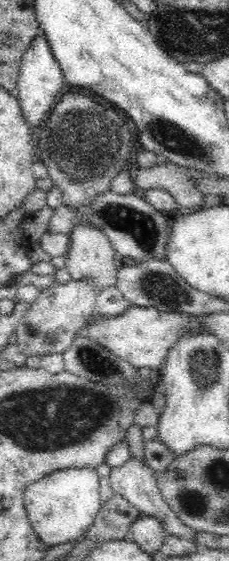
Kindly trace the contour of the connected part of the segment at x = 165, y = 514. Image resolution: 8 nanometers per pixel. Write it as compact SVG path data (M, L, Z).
M131 457L124 465L112 468L109 482L113 493L124 497L125 500L134 508L137 508L141 514L153 516L161 520L167 535L175 535L186 539L193 539L194 541L193 529L183 524L177 516L177 513L175 513L175 511L171 509L171 506L165 501L157 483L157 474L149 465L145 465Z

